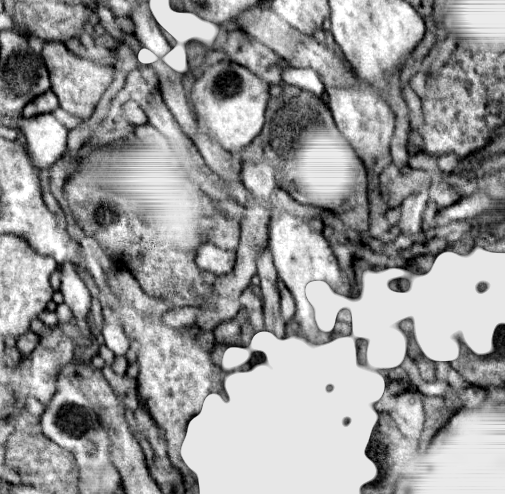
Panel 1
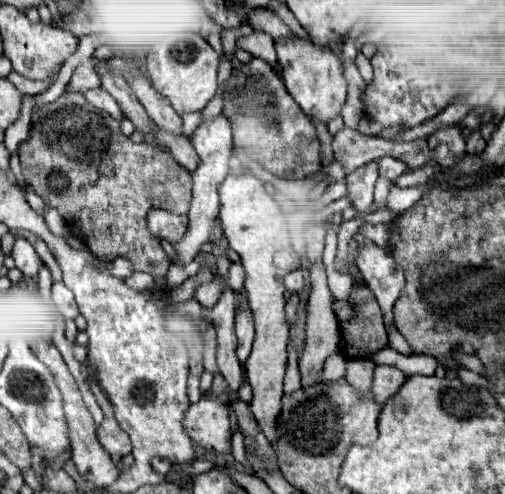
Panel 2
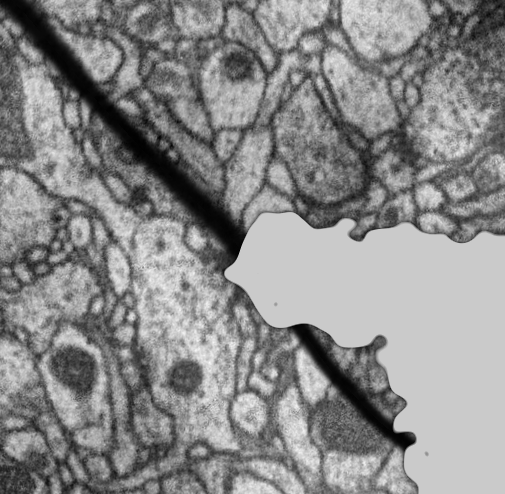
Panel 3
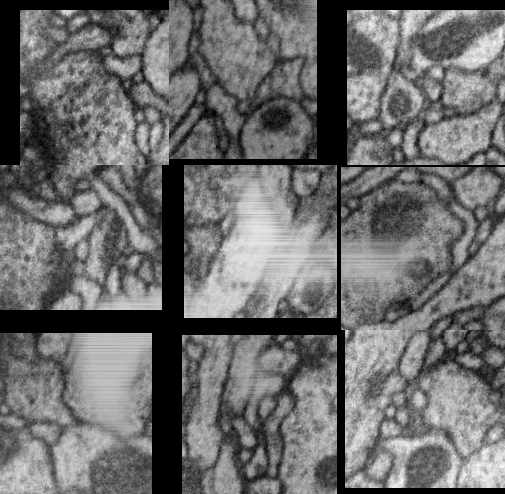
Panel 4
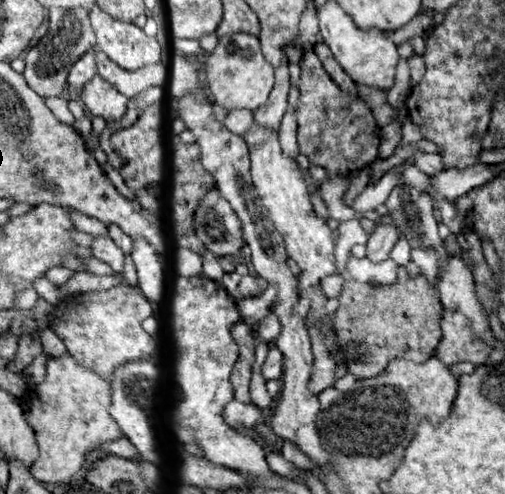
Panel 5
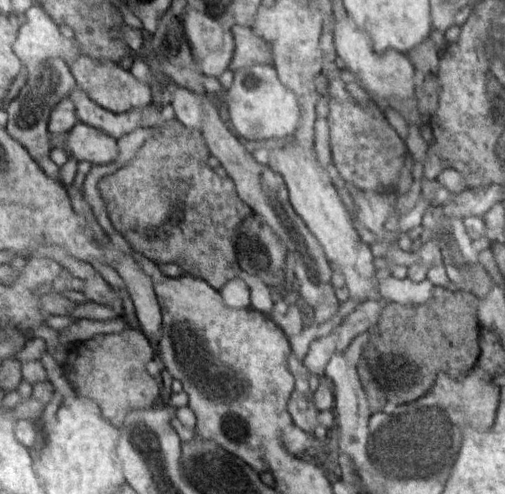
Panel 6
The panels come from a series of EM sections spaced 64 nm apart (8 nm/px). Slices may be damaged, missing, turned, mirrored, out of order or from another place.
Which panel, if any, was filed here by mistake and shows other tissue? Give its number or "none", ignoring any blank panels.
none

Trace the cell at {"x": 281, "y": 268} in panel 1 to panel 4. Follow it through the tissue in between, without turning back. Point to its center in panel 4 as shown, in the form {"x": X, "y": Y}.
{"x": 238, "y": 268}

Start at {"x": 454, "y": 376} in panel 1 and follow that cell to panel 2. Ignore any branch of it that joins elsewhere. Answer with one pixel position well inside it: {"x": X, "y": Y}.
{"x": 395, "y": 339}

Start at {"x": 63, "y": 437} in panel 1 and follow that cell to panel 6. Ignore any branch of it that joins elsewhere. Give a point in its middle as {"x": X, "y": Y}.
{"x": 149, "y": 449}

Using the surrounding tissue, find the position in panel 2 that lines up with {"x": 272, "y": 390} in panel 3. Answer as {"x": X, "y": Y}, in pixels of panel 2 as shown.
{"x": 227, "y": 401}

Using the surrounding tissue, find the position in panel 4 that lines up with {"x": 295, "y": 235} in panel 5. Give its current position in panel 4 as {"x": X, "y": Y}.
{"x": 232, "y": 289}

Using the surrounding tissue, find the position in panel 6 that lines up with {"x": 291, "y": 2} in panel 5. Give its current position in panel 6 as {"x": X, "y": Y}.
{"x": 306, "y": 31}

